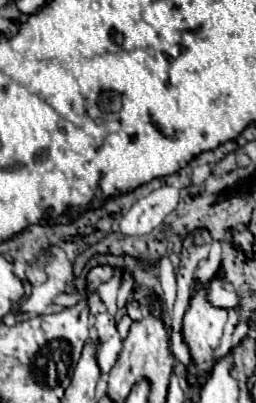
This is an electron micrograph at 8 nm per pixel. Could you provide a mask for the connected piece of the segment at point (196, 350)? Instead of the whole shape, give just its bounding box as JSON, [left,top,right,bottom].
[182,287,228,385]

